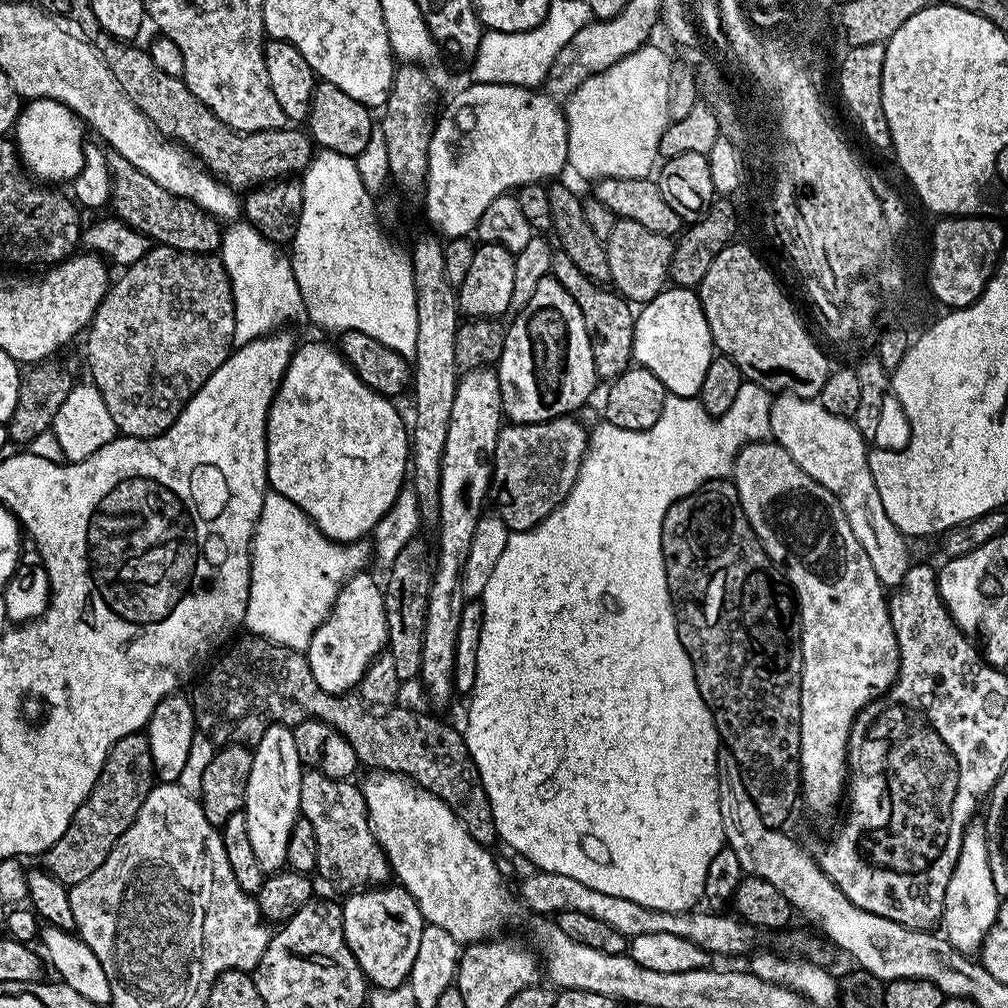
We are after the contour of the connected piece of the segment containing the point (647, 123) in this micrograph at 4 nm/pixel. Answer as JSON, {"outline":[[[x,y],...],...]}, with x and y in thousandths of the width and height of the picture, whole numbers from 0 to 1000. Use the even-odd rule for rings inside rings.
{"outline":[[[644,42],[639,47],[626,52],[625,55],[610,60],[601,69],[582,75],[569,88],[567,94],[563,96],[560,115],[563,119],[563,167],[566,170],[571,170],[575,175],[580,175],[584,181],[590,181],[597,177],[643,177],[648,174],[649,168],[652,166],[653,156],[655,155],[655,138],[665,122],[663,103],[666,101],[666,67],[669,63],[666,59],[663,60],[662,54],[657,49],[650,48],[649,44]]]}

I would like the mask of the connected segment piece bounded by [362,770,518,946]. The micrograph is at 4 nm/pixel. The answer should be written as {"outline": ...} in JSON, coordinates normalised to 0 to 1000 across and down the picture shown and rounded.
{"outline":[[[376,764],[370,765],[362,772],[359,777],[359,785],[361,788],[361,803],[365,805],[365,816],[368,820],[369,826],[372,827],[374,835],[377,837],[382,849],[385,851],[385,860],[395,872],[396,880],[402,881],[411,891],[411,895],[415,895],[415,903],[419,907],[422,917],[430,917],[438,923],[442,923],[442,927],[446,927],[446,931],[450,931],[452,936],[457,938],[471,937],[477,933],[483,933],[491,930],[492,925],[499,917],[504,917],[512,909],[512,897],[514,901],[514,893],[511,888],[504,886],[504,881],[500,878],[500,873],[496,870],[496,861],[492,858],[492,853],[487,849],[485,842],[467,829],[464,825],[464,820],[460,818],[456,813],[445,804],[438,794],[431,788],[427,788],[421,782],[416,782],[415,779],[406,774],[404,770],[398,770],[396,766],[378,766]]]}

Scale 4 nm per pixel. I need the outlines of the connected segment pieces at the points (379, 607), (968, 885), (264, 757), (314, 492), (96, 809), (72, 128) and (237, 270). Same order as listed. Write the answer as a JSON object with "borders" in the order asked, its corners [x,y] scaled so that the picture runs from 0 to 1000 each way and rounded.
{"borders":[[[[358,565],[337,580],[337,588],[329,599],[325,612],[312,625],[304,650],[312,677],[332,690],[348,688],[363,669],[374,651],[382,646],[385,637],[381,584],[369,576],[365,565]]],[[[961,816],[956,823],[954,839],[950,843],[950,855],[942,867],[942,875],[938,875],[935,910],[936,928],[951,944],[967,945],[975,937],[982,919],[988,914],[993,892],[990,883],[986,883],[986,871],[982,871],[982,847],[978,843],[978,823],[975,816]]],[[[269,718],[252,739],[248,771],[240,803],[244,812],[248,839],[256,857],[264,867],[279,864],[284,853],[288,824],[298,812],[299,772],[302,761],[296,752],[290,722],[283,718]]],[[[302,341],[291,348],[290,358],[286,361],[278,385],[266,405],[266,478],[269,487],[288,494],[288,498],[292,498],[292,502],[301,506],[306,515],[315,522],[320,532],[326,532],[336,540],[360,537],[361,531],[364,533],[391,502],[397,485],[403,480],[403,469],[407,464],[407,429],[403,424],[402,414],[400,417],[396,407],[389,401],[392,400],[386,394],[367,387],[367,383],[359,379],[359,375],[355,375],[355,371],[330,342],[328,345],[325,341]]],[[[137,725],[125,728],[125,732],[117,732],[117,736],[113,736],[113,740],[105,748],[105,756],[89,788],[83,793],[81,800],[77,800],[73,812],[69,812],[65,827],[62,827],[62,831],[58,831],[58,835],[54,835],[54,839],[50,839],[42,847],[44,864],[65,879],[89,871],[89,867],[93,867],[93,863],[97,863],[97,859],[105,855],[117,831],[125,827],[152,780],[153,767],[146,729]]],[[[27,100],[21,106],[20,116],[14,128],[14,139],[18,144],[20,161],[33,176],[43,177],[49,184],[60,185],[63,178],[66,180],[74,176],[77,168],[83,164],[85,142],[83,131],[85,132],[83,120],[62,101]]],[[[244,218],[229,219],[219,231],[218,255],[229,278],[233,302],[231,342],[238,344],[261,336],[286,316],[303,313],[302,297],[292,276],[289,259],[280,255],[271,239],[263,237]]]]}

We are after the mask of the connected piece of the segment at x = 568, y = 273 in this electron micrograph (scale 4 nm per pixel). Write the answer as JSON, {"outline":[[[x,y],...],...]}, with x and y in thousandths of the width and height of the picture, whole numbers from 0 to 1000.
{"outline":[[[549,249],[546,272],[554,280],[558,280],[558,284],[562,284],[565,296],[573,300],[573,308],[577,308],[577,319],[581,319],[581,331],[585,335],[592,374],[599,379],[610,377],[628,360],[627,344],[631,319],[628,303],[606,285],[581,276],[581,272],[577,272],[577,268],[569,264],[565,252],[561,250]]]}

